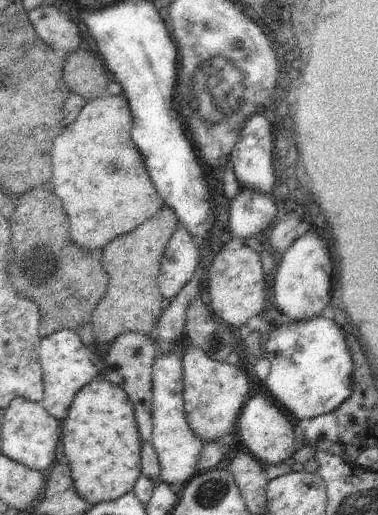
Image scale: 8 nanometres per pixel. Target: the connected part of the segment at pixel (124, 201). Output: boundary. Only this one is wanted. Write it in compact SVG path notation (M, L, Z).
M107 93L99 98L92 99L92 101L88 101L86 107L80 111L77 120L74 121L74 123L70 123L70 125L64 129L64 133L60 133L60 135L56 137L56 141L54 141L54 151L52 151L52 185L54 185L56 197L61 200L61 208L64 209L65 216L68 217L69 242L74 243L74 245L77 245L81 249L84 249L84 247L88 247L88 249L102 249L102 247L106 247L110 241L114 241L116 237L136 231L144 221L148 221L148 219L154 217L154 215L162 209L164 204L162 197L160 197L156 187L154 187L153 180L150 179L150 175L148 175L148 171L146 171L146 165L142 155L140 155L138 147L136 147L132 141L132 124L132 113L125 94L121 93L111 96Z

